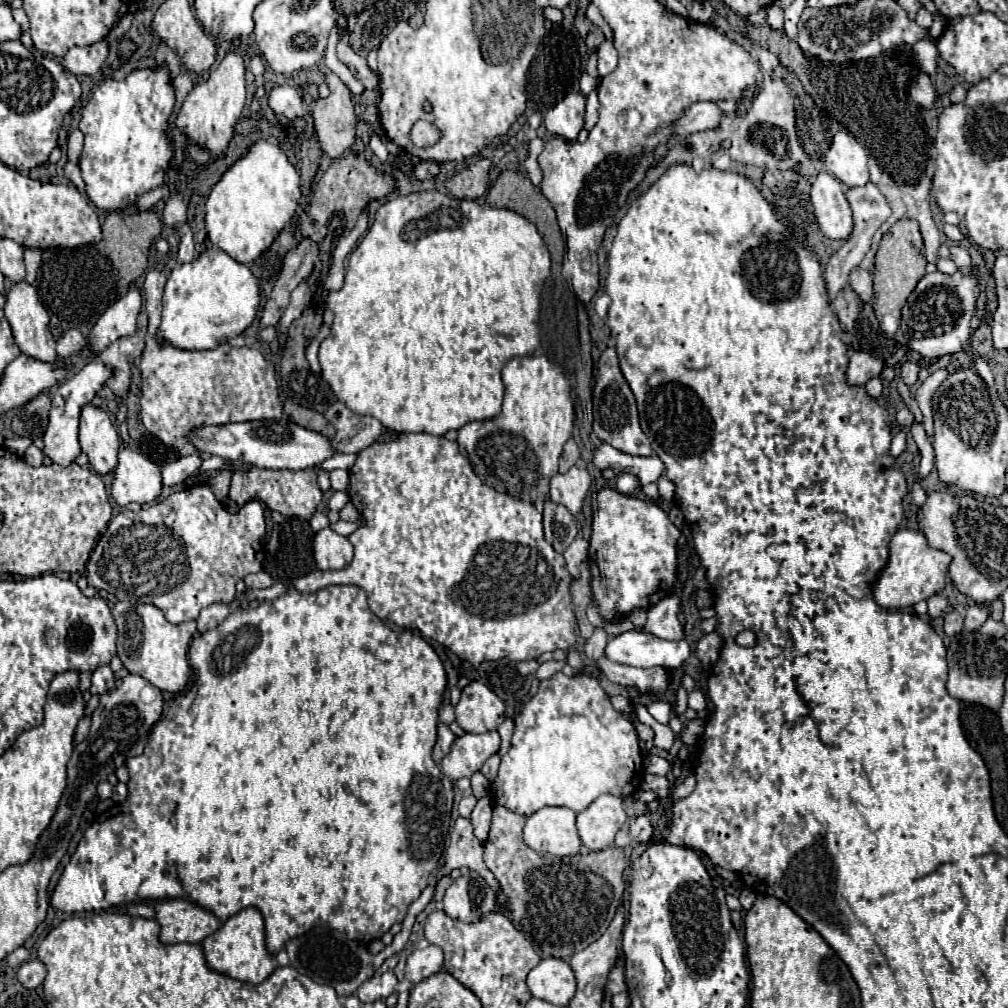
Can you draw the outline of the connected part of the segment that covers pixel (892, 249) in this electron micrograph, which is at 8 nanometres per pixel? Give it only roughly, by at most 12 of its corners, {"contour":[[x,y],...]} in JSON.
{"contour":[[916,220],[882,238],[874,312],[896,334],[906,298],[926,274]]}

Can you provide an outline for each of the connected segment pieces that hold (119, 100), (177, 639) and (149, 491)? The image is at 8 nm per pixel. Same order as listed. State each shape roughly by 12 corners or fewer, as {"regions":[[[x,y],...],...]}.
{"regions":[[[164,68],[86,102],[80,170],[98,208],[160,188],[172,158]],[[118,602],[124,668],[164,692],[190,680],[196,622],[152,604]],[[120,450],[112,498],[150,504],[162,490],[160,468]]]}

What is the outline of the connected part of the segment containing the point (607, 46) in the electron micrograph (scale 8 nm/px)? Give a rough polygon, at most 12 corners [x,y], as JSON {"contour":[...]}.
{"contour":[[606,40],[598,52],[600,76],[618,66],[618,52],[612,40]]}

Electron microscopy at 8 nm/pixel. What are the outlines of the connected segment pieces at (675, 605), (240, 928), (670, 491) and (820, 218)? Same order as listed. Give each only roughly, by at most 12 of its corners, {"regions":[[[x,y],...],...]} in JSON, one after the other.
{"regions":[[[668,596],[648,610],[644,632],[682,640],[680,596]],[[256,908],[204,938],[210,970],[260,984],[278,966]],[[668,478],[658,480],[660,496],[664,500],[674,498],[674,486]],[[816,174],[810,202],[820,230],[846,240],[852,228],[842,182]]]}

